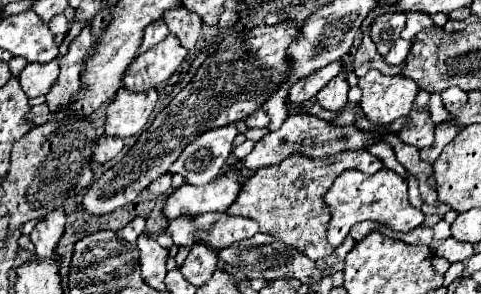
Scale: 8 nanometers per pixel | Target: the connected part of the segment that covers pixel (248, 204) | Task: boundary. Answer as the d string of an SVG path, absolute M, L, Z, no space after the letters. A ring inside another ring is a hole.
M341 151L326 158L309 159L294 153L277 167L262 168L253 177L249 177L233 205L227 209L229 215L249 217L259 223L261 233L267 233L289 247L301 249L313 261L327 257L335 249L327 243L327 225L331 221L331 213L327 203L323 201L325 193L331 189L333 181L347 169L359 169L367 175L375 175L385 165L379 157L373 157L369 151ZM293 203L309 203L315 205L309 209L293 209Z

